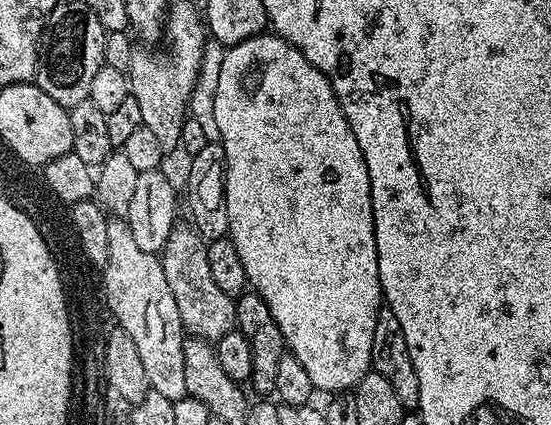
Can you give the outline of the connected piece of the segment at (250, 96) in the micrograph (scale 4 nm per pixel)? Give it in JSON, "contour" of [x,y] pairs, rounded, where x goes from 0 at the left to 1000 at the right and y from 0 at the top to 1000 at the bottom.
{"contour":[[[477,78],[459,82],[450,96],[436,96],[426,111],[408,113],[397,191],[392,198],[390,271],[392,318],[410,372],[410,489],[417,532],[414,558],[428,576],[428,595],[436,595],[436,624],[443,624],[448,668],[468,687],[468,696],[486,718],[486,727],[494,727],[494,746],[501,746],[501,765],[508,765],[508,784],[515,784],[521,828],[534,835],[537,849],[544,849],[544,859],[552,859],[572,922],[633,922],[673,871],[675,781],[682,774],[682,746],[690,725],[697,720],[697,706],[686,640],[668,388],[661,379],[661,360],[653,360],[646,313],[639,313],[617,256],[613,224],[603,209],[599,186],[588,181],[581,162],[566,155],[555,141],[555,129],[544,125],[539,111],[515,96],[506,82]]]}

